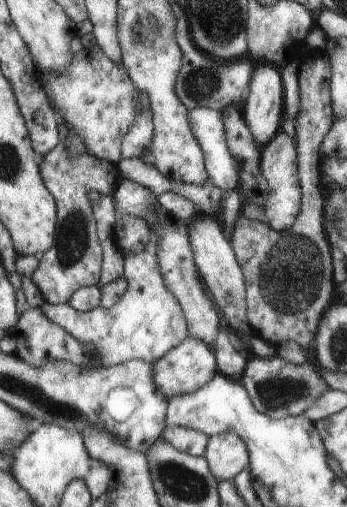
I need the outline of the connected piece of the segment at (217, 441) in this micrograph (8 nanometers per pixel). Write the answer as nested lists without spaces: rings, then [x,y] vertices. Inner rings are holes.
[[[220,433],[210,437],[204,457],[210,473],[220,481],[232,481],[244,467],[248,467],[250,455],[246,443],[234,433]]]

